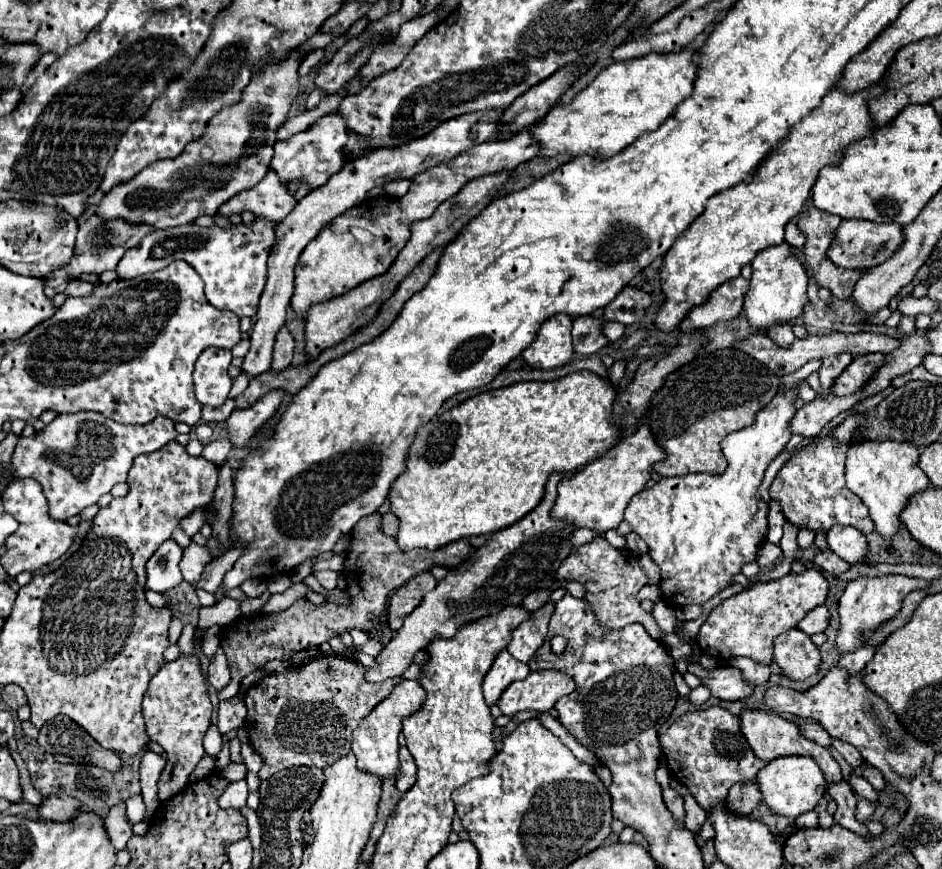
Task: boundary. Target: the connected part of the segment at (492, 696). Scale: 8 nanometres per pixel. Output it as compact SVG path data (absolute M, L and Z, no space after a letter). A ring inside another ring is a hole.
M502 650L502 652L496 656L496 660L494 660L490 672L486 674L484 684L482 684L486 704L488 704L488 706L494 706L494 704L498 702L498 698L502 696L502 692L504 692L512 682L516 682L516 680L520 680L520 678L526 678L528 672L530 672L530 668L528 668L524 662L518 662L508 650Z

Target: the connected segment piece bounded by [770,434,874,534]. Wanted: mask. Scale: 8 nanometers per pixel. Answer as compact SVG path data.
M832 434L824 440L814 438L810 446L796 452L778 472L776 480L770 486L770 496L780 502L786 520L794 526L808 526L814 532L828 532L832 524L848 524L860 528L860 532L868 534L874 528L874 522L868 514L866 504L846 488L844 480L844 462L846 462L848 444L834 442Z

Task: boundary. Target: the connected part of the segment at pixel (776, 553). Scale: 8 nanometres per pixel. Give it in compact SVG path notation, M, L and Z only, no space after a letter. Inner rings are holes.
M764 540L762 546L760 546L760 550L758 550L756 562L758 562L758 566L772 566L780 556L782 556L780 546L778 546L778 544L772 544L772 542L768 542L768 540Z

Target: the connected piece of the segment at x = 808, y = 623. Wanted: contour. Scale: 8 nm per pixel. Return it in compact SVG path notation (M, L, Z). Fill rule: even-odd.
M820 606L820 608L814 608L814 612L806 614L806 618L802 618L796 628L802 630L804 634L808 634L808 636L814 636L814 634L820 634L820 632L826 630L828 620L830 620L828 608Z

